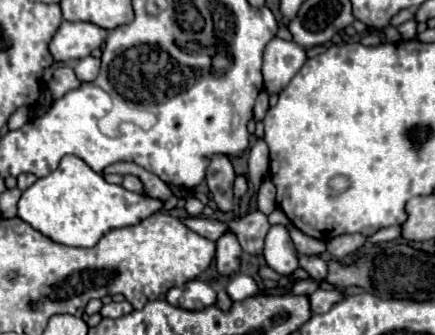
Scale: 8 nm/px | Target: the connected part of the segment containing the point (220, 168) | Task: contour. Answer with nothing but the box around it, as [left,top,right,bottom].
[206,155,234,211]

